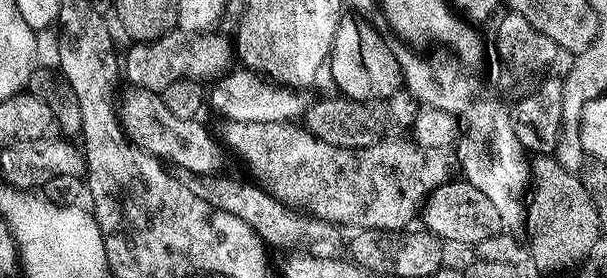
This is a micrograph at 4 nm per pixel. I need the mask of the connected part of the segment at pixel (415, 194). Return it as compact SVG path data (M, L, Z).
M291 122L234 123L229 128L228 147L233 147L266 180L264 183L274 193L288 198L294 205L303 204L310 208L307 210L322 221L335 220L343 224L355 224L355 228L359 230L393 234L408 229L405 227L412 222L416 212L418 215L426 197L446 183L445 156L440 151L425 151L403 138L380 140L375 146L366 148L335 148L317 140L304 127L295 126Z

